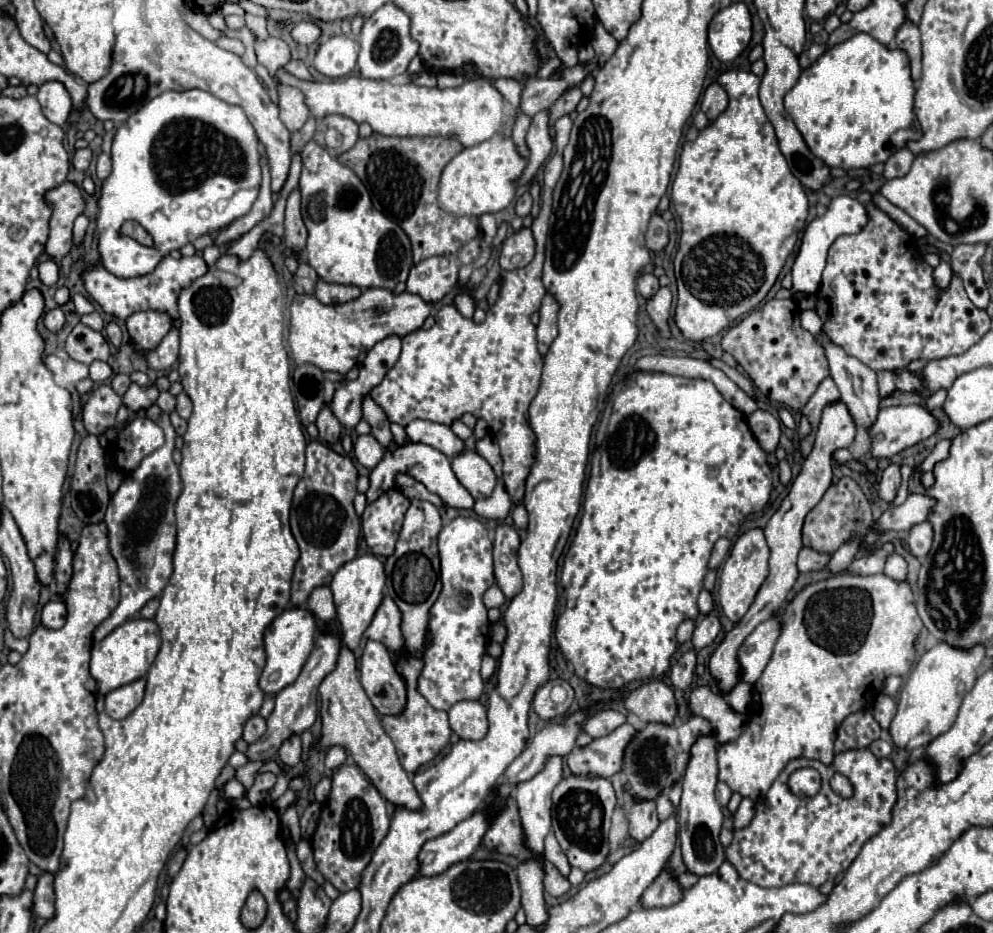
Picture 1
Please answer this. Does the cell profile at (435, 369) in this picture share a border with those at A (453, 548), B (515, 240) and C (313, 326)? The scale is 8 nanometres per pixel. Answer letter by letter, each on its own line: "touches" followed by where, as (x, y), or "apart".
A: apart
B: touches (532, 258)
C: touches (411, 331)

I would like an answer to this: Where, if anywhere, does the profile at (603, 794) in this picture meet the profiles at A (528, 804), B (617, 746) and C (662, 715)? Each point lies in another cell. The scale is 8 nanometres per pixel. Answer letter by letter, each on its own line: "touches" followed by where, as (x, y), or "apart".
A: touches (552, 802)
B: touches (591, 775)
C: apart

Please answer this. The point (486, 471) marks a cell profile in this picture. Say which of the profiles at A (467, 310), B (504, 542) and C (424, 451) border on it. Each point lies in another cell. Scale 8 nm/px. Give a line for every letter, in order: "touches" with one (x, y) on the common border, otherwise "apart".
A: apart
B: apart
C: touches (460, 481)

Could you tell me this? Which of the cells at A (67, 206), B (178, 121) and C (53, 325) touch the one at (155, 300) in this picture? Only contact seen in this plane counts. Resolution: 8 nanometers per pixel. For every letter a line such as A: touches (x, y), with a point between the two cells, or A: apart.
A: apart
B: touches (131, 277)
C: apart

